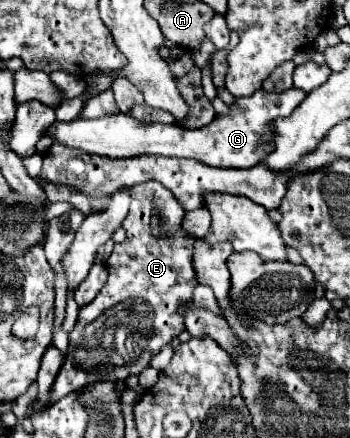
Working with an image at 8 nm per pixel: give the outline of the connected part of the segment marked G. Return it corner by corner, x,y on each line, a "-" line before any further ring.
292,87
282,93
268,93
258,89
250,97
234,99
226,115
218,113
214,121
200,129
184,131
180,125
162,125
162,123
142,123
130,115
116,113
106,119
74,119
68,123
54,123
48,137
58,143
64,143
86,153
98,153
104,157
134,157
142,153
150,155
170,155
170,157
188,157
210,167
220,169
250,169
266,159
274,151
274,129
272,123
278,117
288,117
306,97
306,91

